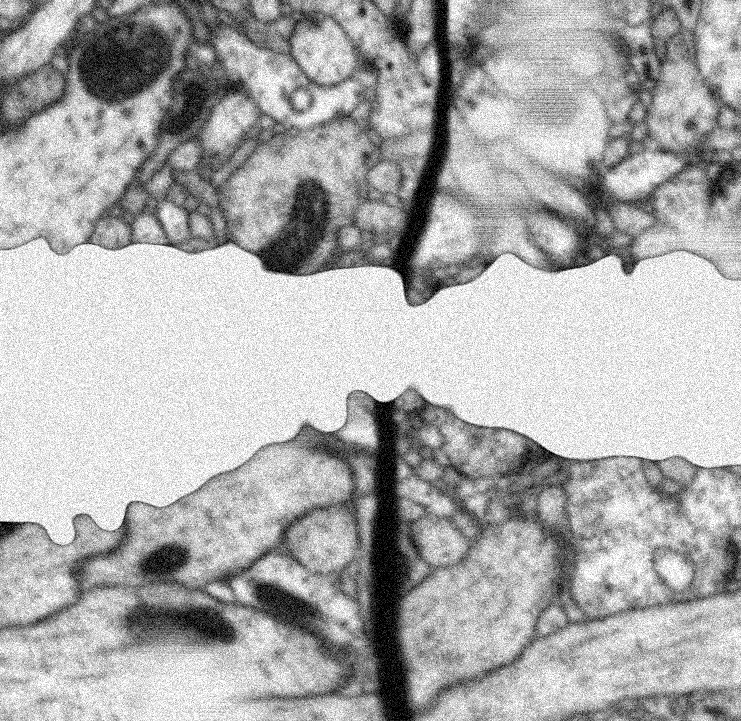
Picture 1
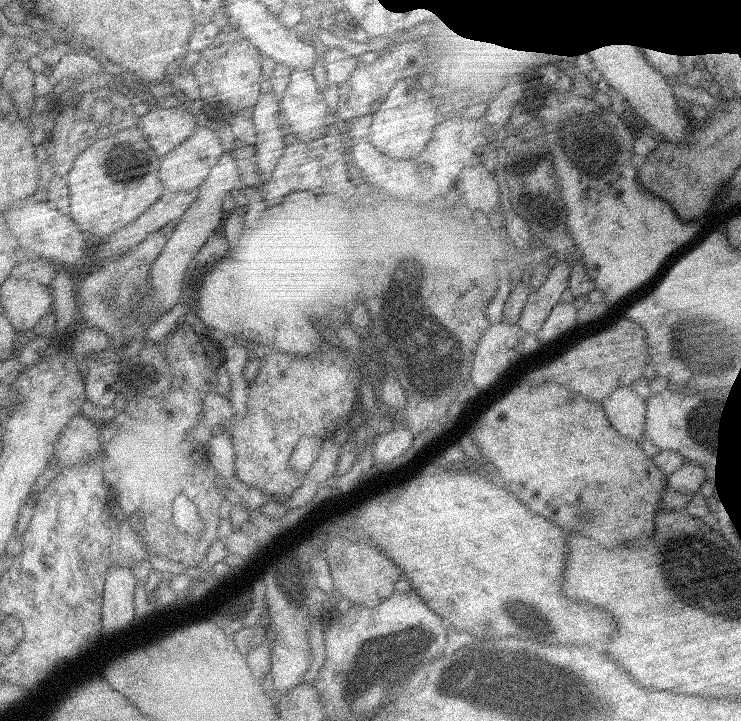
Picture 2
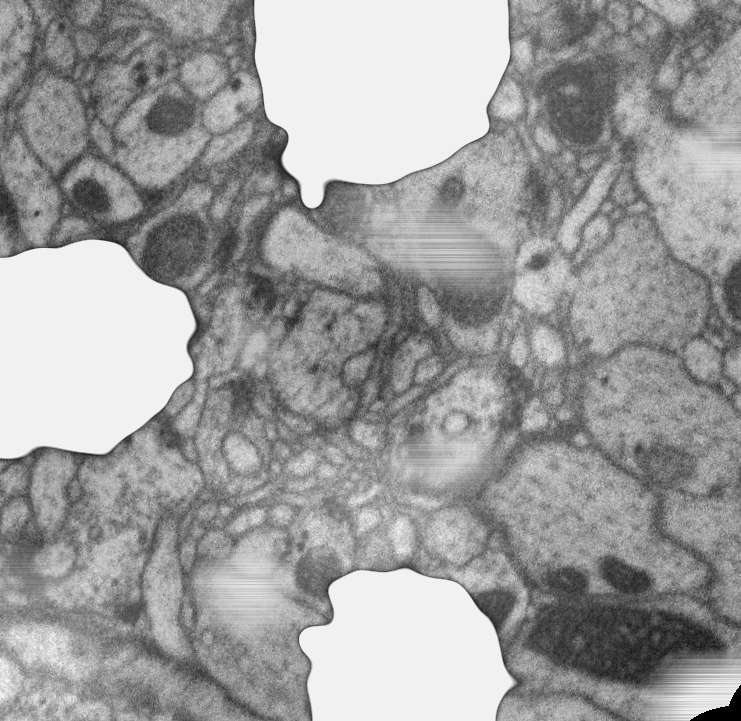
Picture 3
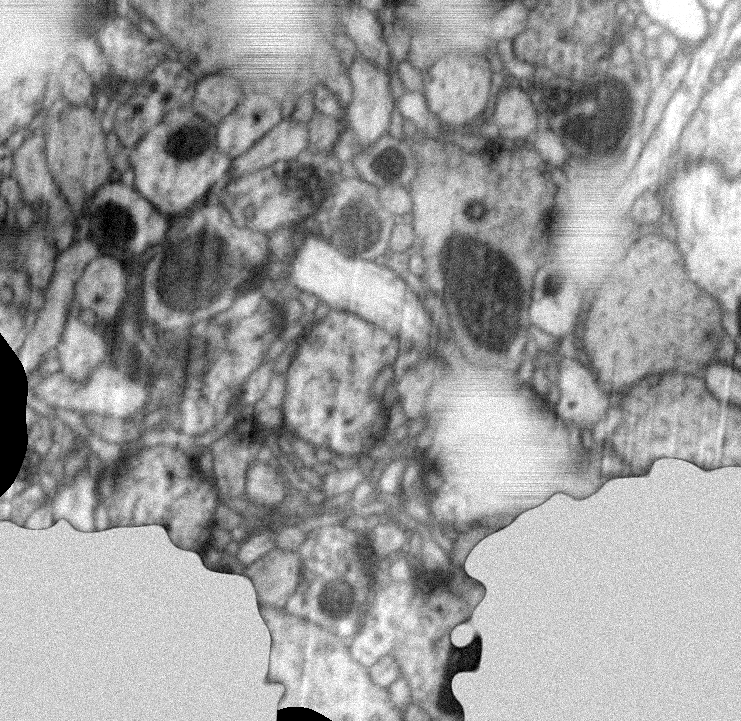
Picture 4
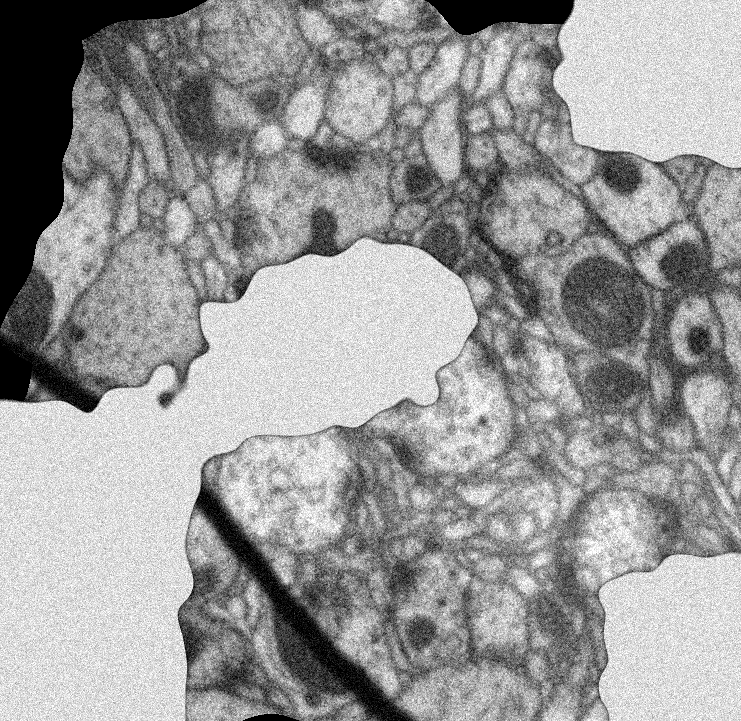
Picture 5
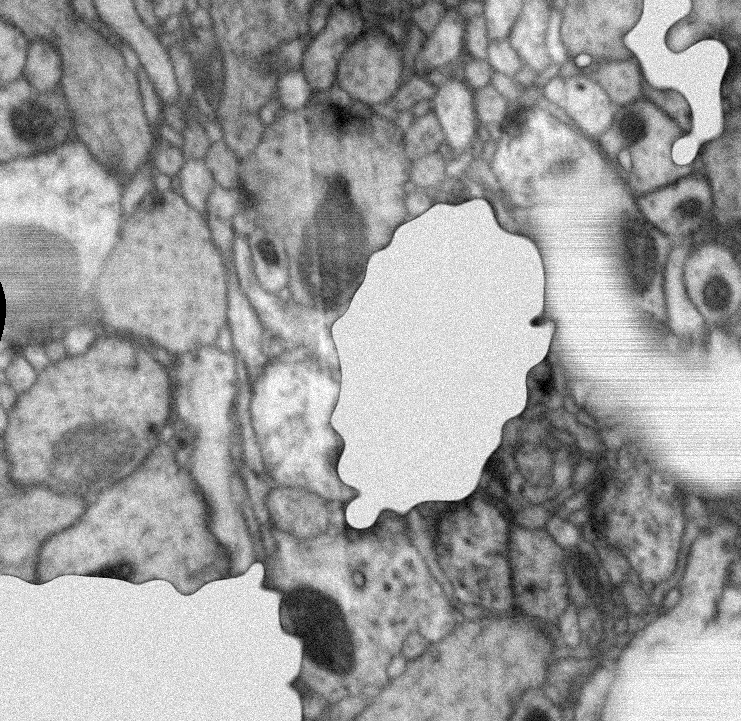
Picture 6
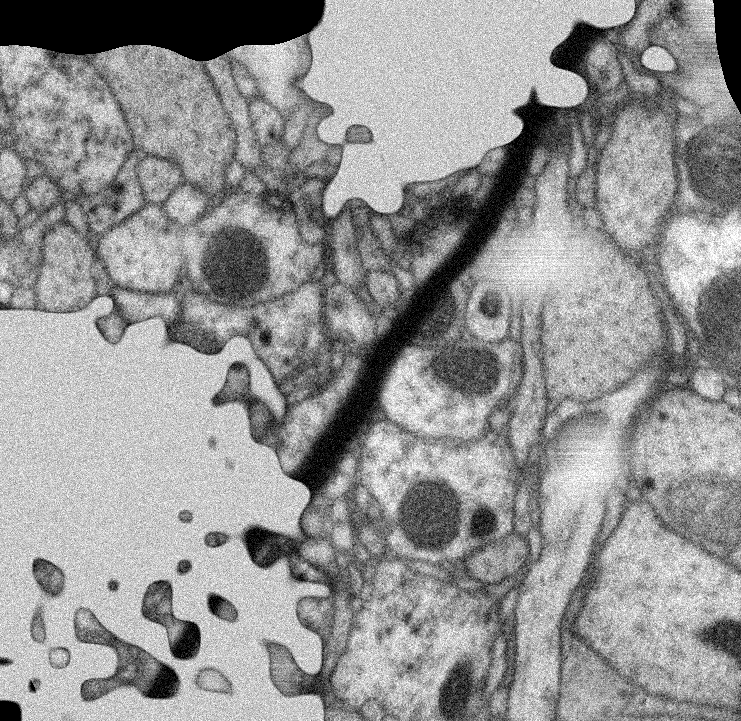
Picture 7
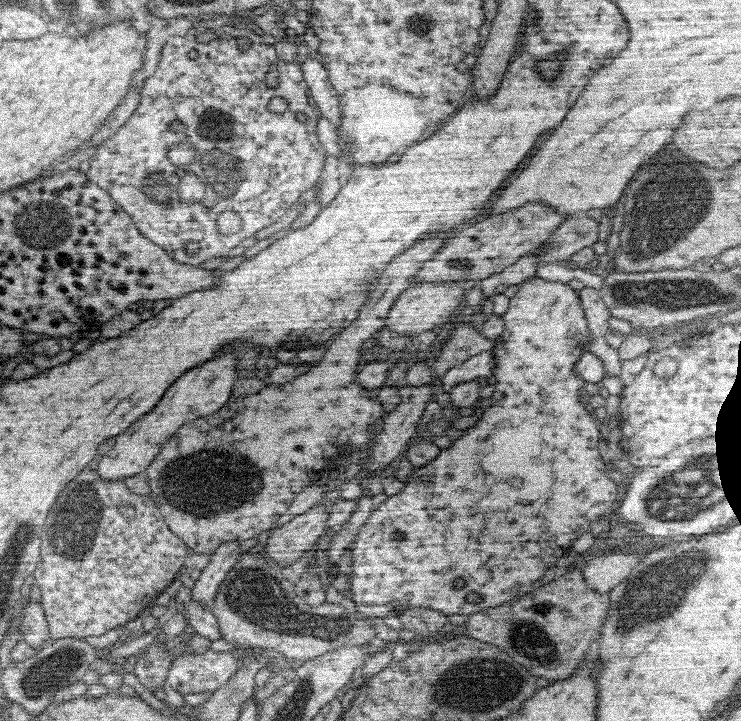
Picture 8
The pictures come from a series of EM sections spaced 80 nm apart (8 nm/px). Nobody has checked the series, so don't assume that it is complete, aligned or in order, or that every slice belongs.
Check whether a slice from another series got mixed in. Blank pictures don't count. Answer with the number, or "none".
8

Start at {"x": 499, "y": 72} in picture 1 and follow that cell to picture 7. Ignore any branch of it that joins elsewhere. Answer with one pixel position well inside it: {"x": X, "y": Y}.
{"x": 157, "y": 178}

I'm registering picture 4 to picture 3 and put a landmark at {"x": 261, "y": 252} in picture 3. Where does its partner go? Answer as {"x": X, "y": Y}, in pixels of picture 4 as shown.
{"x": 280, "y": 273}

